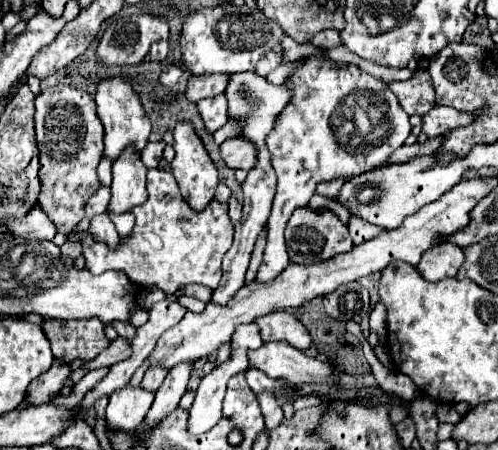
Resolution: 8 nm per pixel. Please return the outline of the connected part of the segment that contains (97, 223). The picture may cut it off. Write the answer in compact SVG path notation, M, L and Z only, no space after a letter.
M101 213L101 215L95 215L91 219L91 225L89 225L89 233L97 239L97 241L103 241L107 243L107 247L115 247L119 245L119 235L115 231L115 225L111 223L109 215L107 213Z

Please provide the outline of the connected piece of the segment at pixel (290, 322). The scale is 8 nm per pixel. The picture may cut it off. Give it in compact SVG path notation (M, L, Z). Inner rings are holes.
M277 311L277 313L269 313L259 317L259 321L255 321L261 333L263 341L287 341L289 345L293 345L295 349L309 349L311 347L311 335L309 331L303 327L303 323L287 313L287 311Z

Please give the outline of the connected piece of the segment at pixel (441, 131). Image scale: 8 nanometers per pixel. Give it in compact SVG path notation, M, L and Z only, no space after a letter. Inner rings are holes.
M435 105L427 115L423 115L423 133L427 133L429 137L437 137L449 133L451 129L467 127L471 125L471 121L475 121L473 113L463 113L445 105Z

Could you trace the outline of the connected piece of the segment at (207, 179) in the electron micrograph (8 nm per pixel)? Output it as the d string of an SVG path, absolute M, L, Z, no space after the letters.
M177 123L175 129L173 129L173 135L175 135L175 143L173 143L175 159L171 161L171 171L173 171L173 175L179 183L181 195L187 201L187 205L193 211L203 211L215 197L215 189L217 189L217 183L219 183L217 169L215 169L213 161L209 159L201 139L195 135L191 123Z

